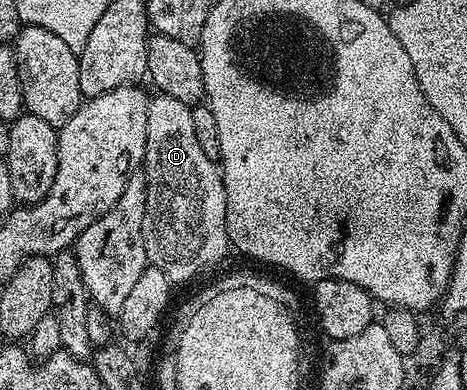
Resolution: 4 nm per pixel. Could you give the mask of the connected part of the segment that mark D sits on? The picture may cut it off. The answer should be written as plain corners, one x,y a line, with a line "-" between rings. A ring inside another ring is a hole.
159,93
147,104
147,136
141,174
147,182
141,234
148,264
161,269
161,273
169,277
172,285
179,285
189,282
198,271
221,262
231,247
231,238
227,236
227,202
223,172
217,166
216,160
205,157
205,149
201,149
201,141
197,141
197,132
193,130
191,107
177,101
177,97

